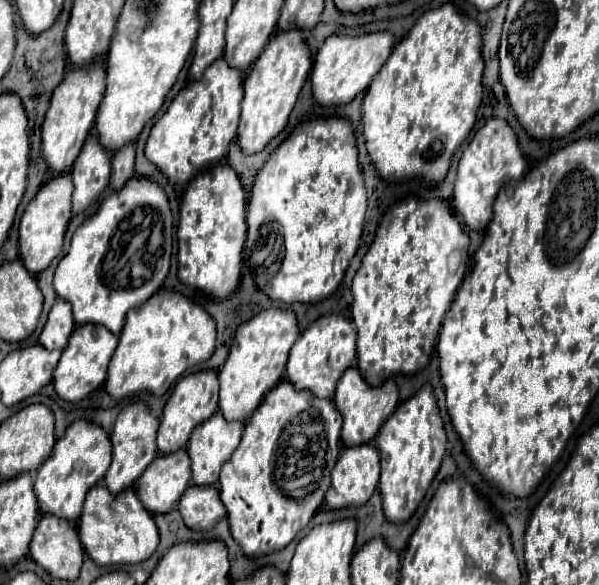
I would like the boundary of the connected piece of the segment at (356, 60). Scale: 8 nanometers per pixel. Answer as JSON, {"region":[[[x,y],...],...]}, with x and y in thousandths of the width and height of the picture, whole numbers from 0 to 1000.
{"region":[[[616,56],[599,63],[573,63],[573,60],[546,63],[539,80],[529,87],[519,118],[526,176],[549,183],[549,179],[576,179],[589,173],[593,162],[606,159],[616,149],[619,135],[633,125],[653,87],[656,87],[653,56]]]}

